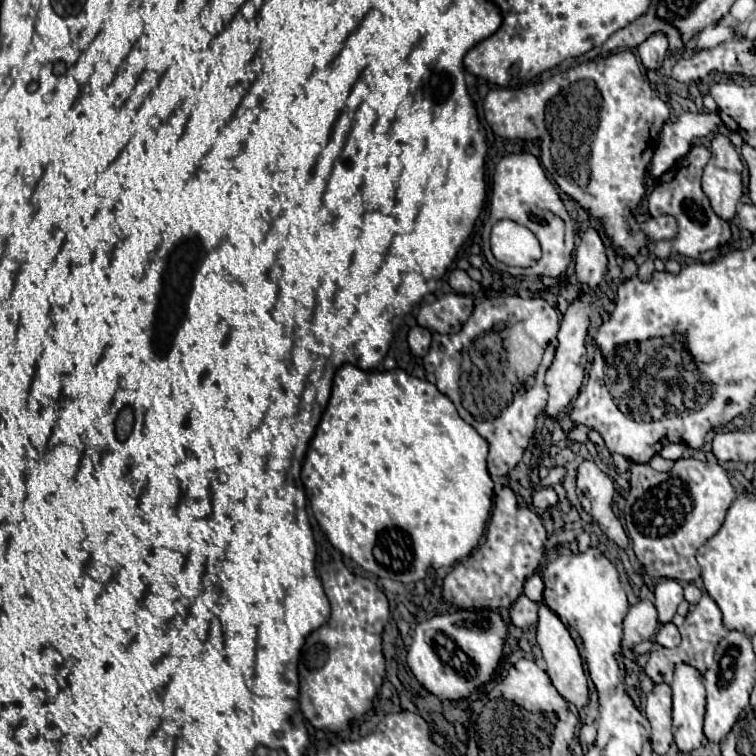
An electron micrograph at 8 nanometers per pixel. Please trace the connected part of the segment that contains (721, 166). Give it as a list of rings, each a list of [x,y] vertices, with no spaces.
[[[716,134],[714,140],[712,140],[712,146],[710,146],[710,152],[712,152],[712,158],[703,170],[702,189],[706,196],[710,198],[710,204],[712,204],[714,212],[722,220],[728,222],[728,220],[734,218],[736,204],[742,196],[742,170],[744,170],[744,166],[742,166],[742,160],[740,160],[738,152],[732,146],[732,142],[726,136]]]

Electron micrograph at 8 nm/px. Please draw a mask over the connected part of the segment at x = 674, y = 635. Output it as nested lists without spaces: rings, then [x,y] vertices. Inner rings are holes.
[[[672,622],[664,624],[664,626],[658,630],[658,634],[656,634],[656,642],[658,642],[660,646],[666,646],[666,648],[674,648],[674,646],[678,646],[678,644],[680,644],[678,628],[676,628]]]

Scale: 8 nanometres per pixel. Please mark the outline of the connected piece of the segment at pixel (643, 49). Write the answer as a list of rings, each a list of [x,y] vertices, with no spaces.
[[[652,34],[646,42],[638,46],[638,56],[646,70],[658,70],[666,58],[668,52],[668,42],[664,34]]]

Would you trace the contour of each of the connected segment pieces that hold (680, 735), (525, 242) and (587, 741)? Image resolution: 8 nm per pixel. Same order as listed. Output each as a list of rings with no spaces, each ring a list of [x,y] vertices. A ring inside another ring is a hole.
[[[688,664],[676,666],[672,692],[674,692],[674,710],[672,710],[674,740],[680,752],[692,752],[704,740],[702,722],[704,722],[706,690],[700,672],[692,670],[692,666]]]
[[[512,220],[496,222],[490,242],[494,256],[508,266],[528,268],[540,258],[540,242],[536,242],[536,236]]]
[[[582,724],[579,730],[579,740],[583,745],[590,747],[597,736],[597,728],[594,725]]]

